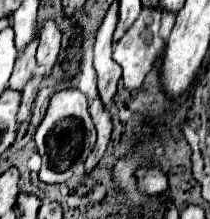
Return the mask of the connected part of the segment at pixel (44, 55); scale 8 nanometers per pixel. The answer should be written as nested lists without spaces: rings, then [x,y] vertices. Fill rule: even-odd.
[[[47,22],[39,32],[39,48],[37,48],[37,64],[45,68],[45,74],[51,74],[57,64],[61,52],[61,32],[55,22]]]

